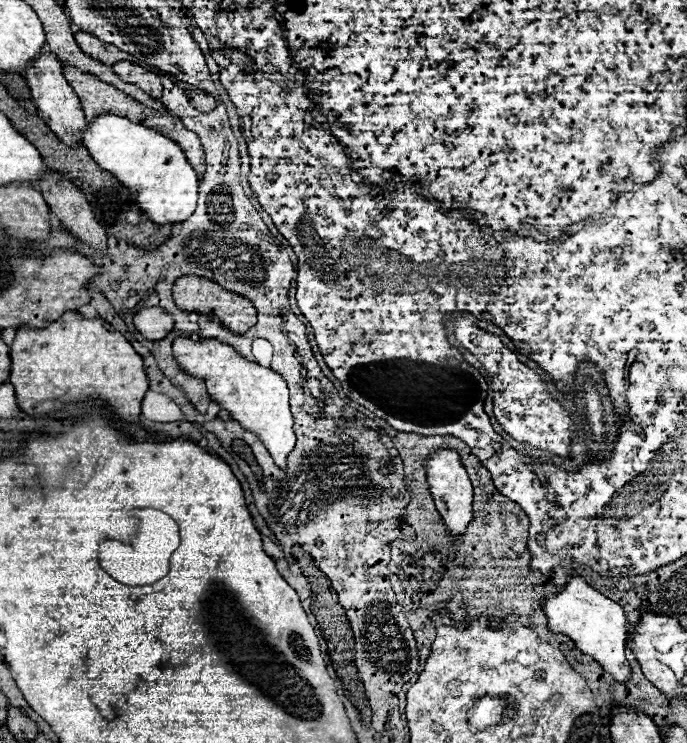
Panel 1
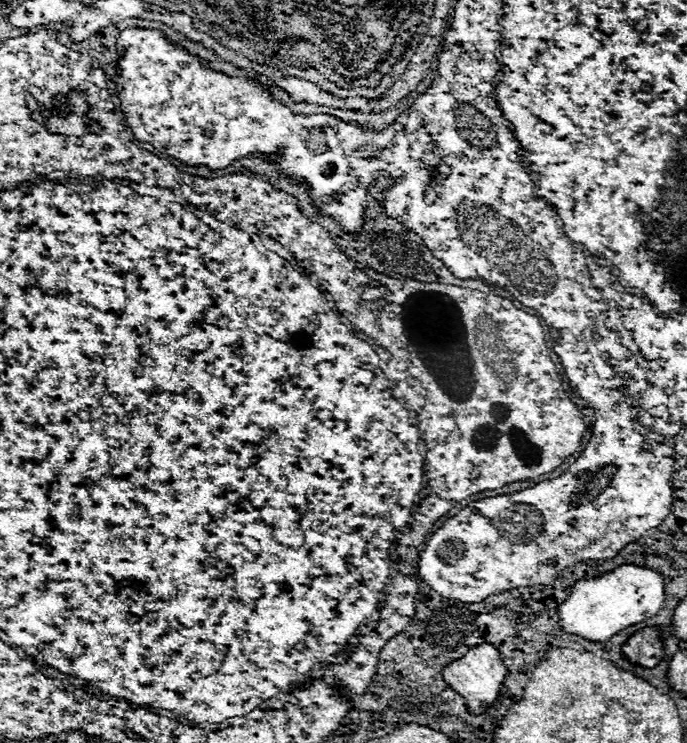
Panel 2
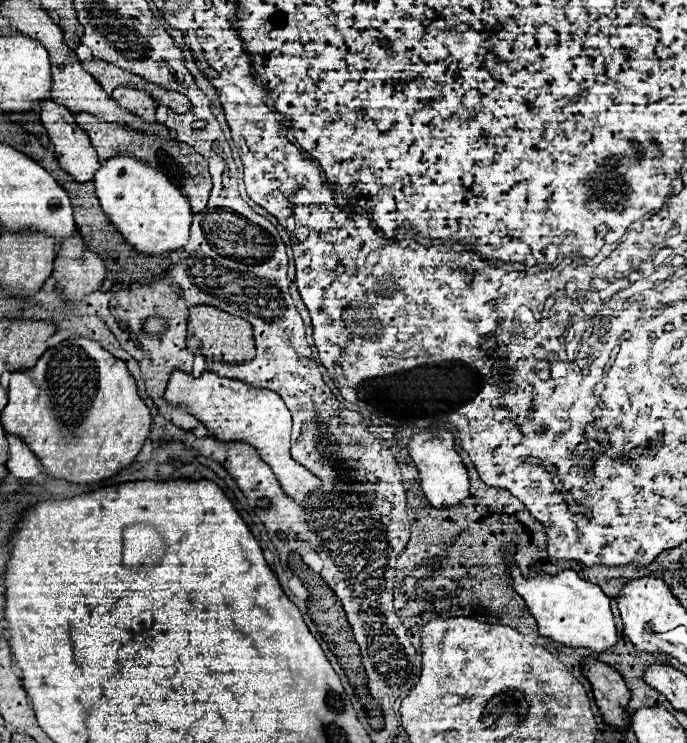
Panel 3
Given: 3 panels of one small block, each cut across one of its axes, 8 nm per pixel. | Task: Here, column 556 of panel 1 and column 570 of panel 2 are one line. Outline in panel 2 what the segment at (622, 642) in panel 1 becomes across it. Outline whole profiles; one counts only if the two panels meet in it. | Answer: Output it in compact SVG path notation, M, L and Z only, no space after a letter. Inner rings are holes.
M634 564L618 566L596 578L582 578L574 584L570 596L556 608L564 632L578 634L590 642L606 642L620 630L656 616L664 606L664 582L654 570Z

